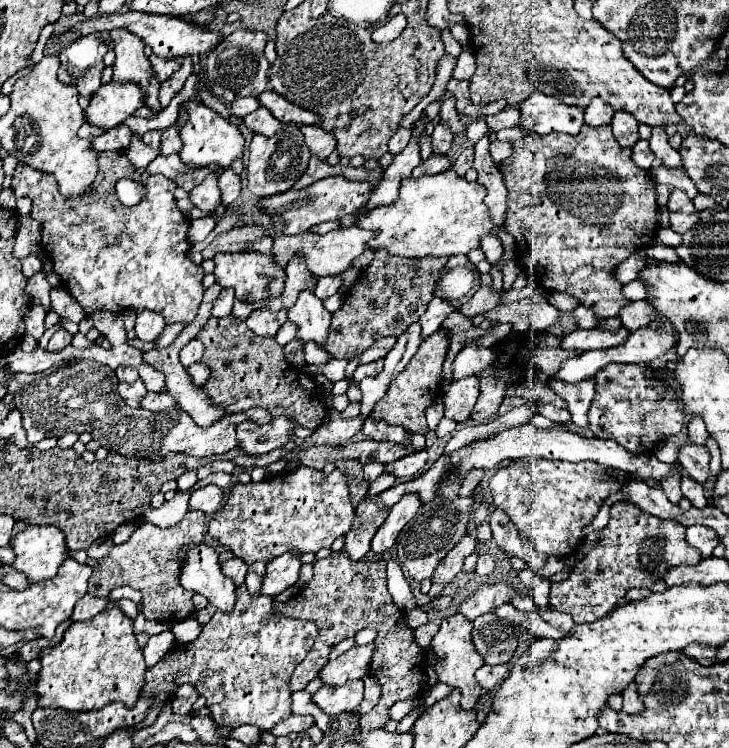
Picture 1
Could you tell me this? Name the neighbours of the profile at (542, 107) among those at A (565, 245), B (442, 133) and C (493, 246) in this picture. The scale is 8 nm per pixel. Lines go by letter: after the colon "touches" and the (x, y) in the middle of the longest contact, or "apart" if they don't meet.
A: touches (574, 134)
B: apart
C: apart

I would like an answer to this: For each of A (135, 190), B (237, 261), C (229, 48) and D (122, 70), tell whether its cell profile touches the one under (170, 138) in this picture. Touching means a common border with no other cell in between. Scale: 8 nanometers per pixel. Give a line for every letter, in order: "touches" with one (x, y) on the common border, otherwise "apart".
A: apart
B: apart
C: apart
D: apart

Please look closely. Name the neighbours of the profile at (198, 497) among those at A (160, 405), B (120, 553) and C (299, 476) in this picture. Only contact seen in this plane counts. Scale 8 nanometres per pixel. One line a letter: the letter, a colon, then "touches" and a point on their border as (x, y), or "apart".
A: apart
B: touches (199, 510)
C: touches (222, 506)

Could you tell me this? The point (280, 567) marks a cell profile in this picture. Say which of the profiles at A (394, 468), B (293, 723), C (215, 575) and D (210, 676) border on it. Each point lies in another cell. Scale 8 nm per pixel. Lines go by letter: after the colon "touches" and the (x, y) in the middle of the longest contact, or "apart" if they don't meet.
A: apart
B: apart
C: apart
D: touches (266, 595)

